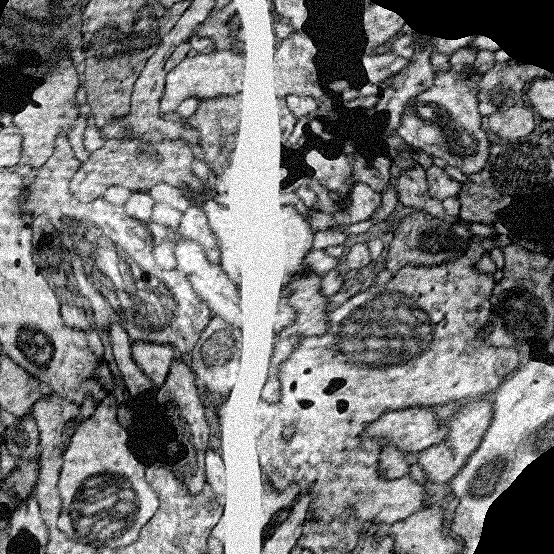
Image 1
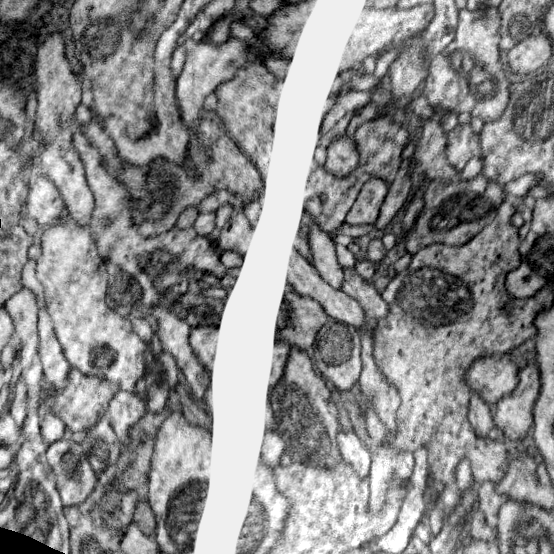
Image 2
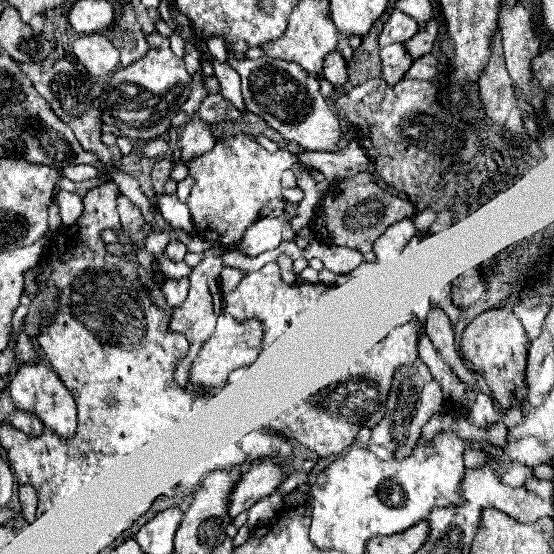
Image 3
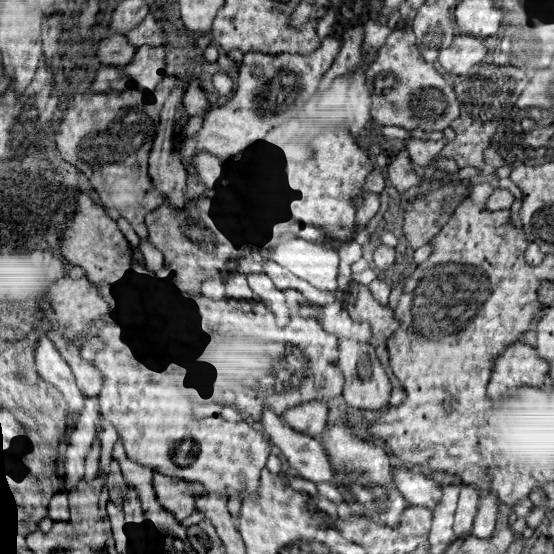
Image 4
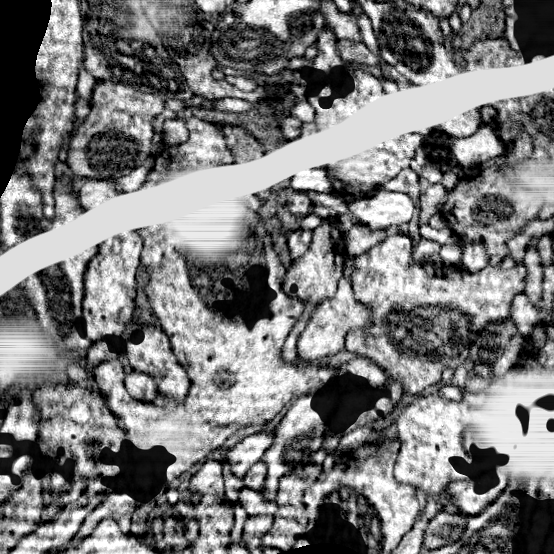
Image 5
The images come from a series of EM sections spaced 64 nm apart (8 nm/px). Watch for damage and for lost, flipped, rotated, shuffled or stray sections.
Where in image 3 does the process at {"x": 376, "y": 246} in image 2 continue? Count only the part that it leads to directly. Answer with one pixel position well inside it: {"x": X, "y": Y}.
{"x": 176, "y": 252}

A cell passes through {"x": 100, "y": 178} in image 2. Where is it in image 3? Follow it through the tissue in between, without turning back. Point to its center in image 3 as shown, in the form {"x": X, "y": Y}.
{"x": 345, "y": 384}

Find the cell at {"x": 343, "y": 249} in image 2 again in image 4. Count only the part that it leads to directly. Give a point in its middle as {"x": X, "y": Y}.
{"x": 365, "y": 278}

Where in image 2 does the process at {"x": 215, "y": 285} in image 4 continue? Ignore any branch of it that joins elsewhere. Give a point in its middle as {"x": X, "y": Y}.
{"x": 186, "y": 220}

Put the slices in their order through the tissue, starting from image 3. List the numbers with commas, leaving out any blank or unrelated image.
3, 5, 4, 1, 2

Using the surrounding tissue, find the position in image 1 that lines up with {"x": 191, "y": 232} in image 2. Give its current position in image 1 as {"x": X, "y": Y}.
{"x": 116, "y": 213}

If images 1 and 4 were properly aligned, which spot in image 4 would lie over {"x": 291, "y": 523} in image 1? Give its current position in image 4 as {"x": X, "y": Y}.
{"x": 484, "y": 486}

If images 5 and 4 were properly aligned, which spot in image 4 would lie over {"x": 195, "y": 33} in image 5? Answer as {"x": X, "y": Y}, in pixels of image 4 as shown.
{"x": 475, "y": 97}

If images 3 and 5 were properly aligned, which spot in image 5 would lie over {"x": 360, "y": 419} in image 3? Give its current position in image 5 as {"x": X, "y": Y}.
{"x": 441, "y": 357}

